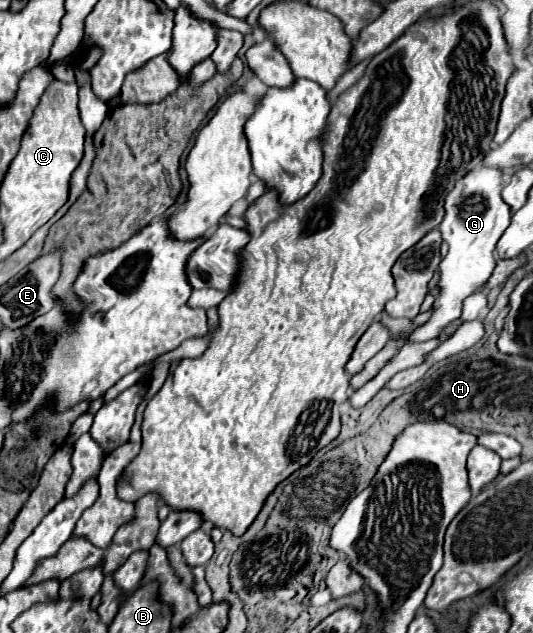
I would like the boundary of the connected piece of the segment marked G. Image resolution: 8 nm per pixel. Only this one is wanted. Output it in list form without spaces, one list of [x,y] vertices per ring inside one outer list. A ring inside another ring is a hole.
[[[480,165],[460,177],[452,191],[446,195],[446,215],[440,223],[442,239],[448,243],[448,255],[440,263],[440,297],[434,301],[434,315],[426,325],[418,327],[412,335],[414,341],[428,341],[438,337],[440,331],[454,319],[460,317],[462,301],[478,291],[494,271],[494,247],[502,237],[504,229],[510,225],[512,211],[502,199],[502,173],[500,169]]]

